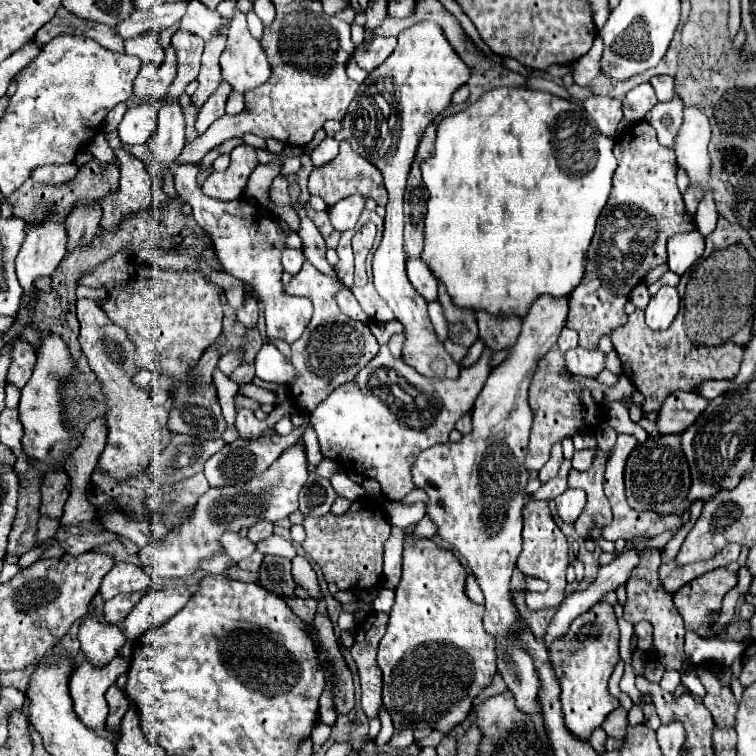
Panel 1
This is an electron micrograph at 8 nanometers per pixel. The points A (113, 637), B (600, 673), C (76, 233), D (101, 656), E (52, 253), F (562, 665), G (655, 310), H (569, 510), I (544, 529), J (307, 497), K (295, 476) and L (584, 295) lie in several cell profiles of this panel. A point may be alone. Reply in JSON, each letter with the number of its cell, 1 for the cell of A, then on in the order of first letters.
{"A":1,"B":2,"C":3,"D":1,"E":4,"F":2,"G":5,"H":6,"I":7,"J":8,"K":9,"L":10}

